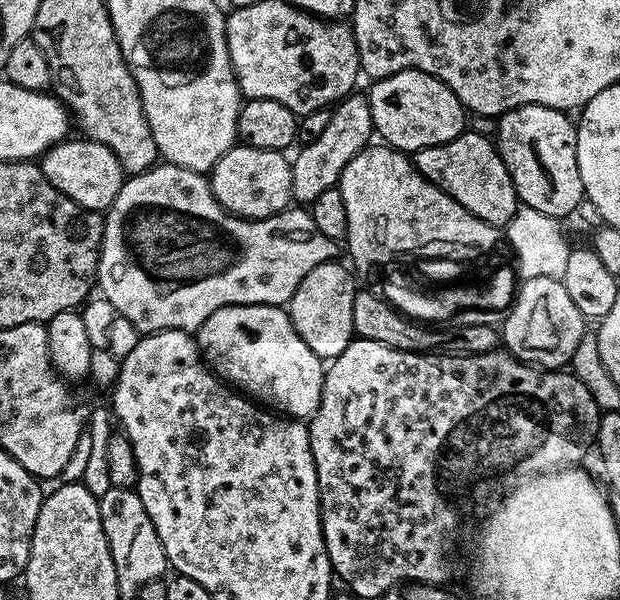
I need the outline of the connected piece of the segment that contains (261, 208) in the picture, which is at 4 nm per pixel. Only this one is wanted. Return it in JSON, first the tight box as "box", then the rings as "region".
{"box":[207,143,293,220],"region":[[[243,143],[229,148],[207,179],[215,198],[225,207],[225,211],[241,217],[242,220],[266,220],[286,211],[293,200],[293,166],[285,152],[259,150]]]}

